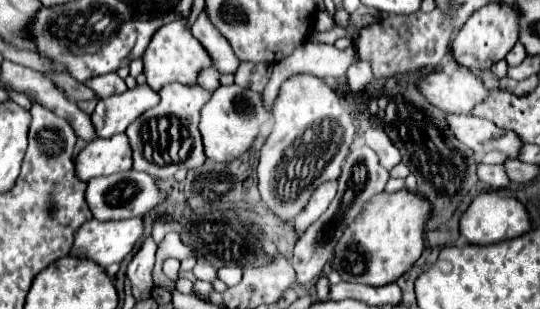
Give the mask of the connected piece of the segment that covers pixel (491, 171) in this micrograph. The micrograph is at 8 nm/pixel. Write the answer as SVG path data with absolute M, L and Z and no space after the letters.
M480 164L478 166L478 180L488 184L488 186L494 186L494 188L504 188L510 184L510 180L506 178L506 172L502 170L502 166L486 166L486 164Z

